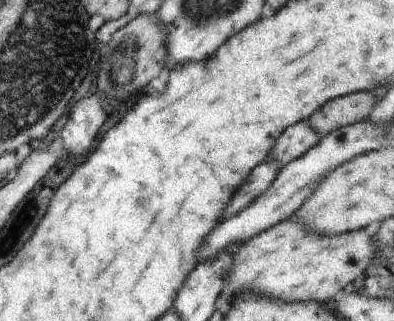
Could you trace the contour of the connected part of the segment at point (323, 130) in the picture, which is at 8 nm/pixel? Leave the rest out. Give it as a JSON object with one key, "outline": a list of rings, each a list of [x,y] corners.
{"outline":[[[372,92],[337,97],[318,108],[307,120],[320,138],[330,132],[368,120],[377,98]]]}

